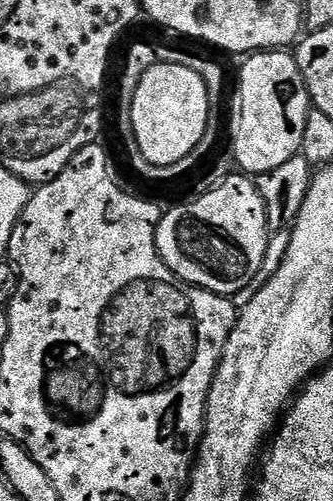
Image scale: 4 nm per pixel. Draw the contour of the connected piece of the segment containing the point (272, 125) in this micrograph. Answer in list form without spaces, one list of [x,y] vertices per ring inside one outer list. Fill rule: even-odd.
[[[290,50],[256,51],[248,54],[242,63],[243,68],[239,71],[239,124],[235,127],[235,159],[239,162],[240,172],[258,177],[277,169],[277,165],[285,165],[285,161],[300,154],[305,137],[305,123],[309,121],[313,104],[305,85],[305,77]]]

